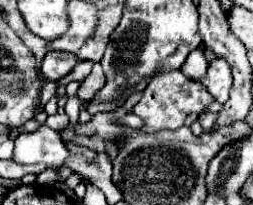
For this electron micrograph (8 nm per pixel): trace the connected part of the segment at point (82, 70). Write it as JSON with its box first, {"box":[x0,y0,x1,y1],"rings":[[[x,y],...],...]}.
{"box":[57,61,93,87],"rings":[[[81,61],[81,63],[77,63],[77,65],[75,65],[75,69],[73,69],[67,77],[63,77],[57,85],[59,85],[59,87],[61,87],[61,85],[65,87],[65,85],[67,85],[67,83],[71,83],[71,81],[83,81],[83,79],[91,73],[91,67],[93,67],[93,63],[91,63],[91,61]]]}

